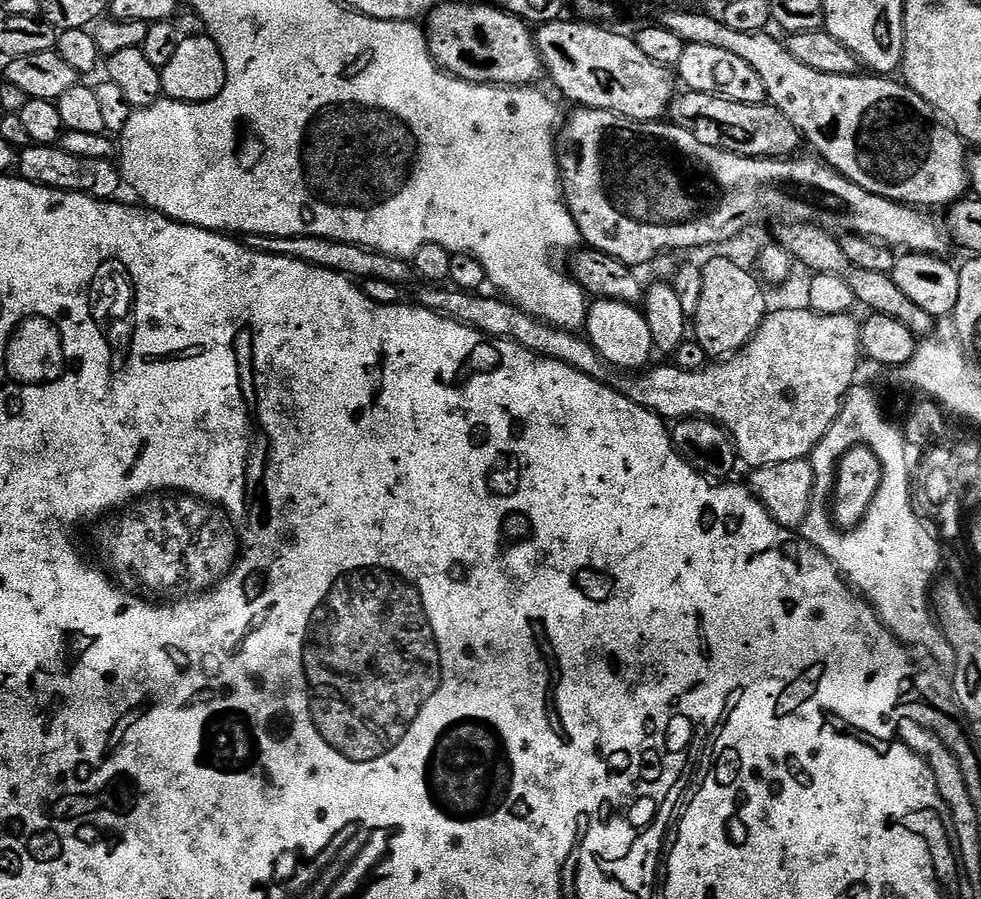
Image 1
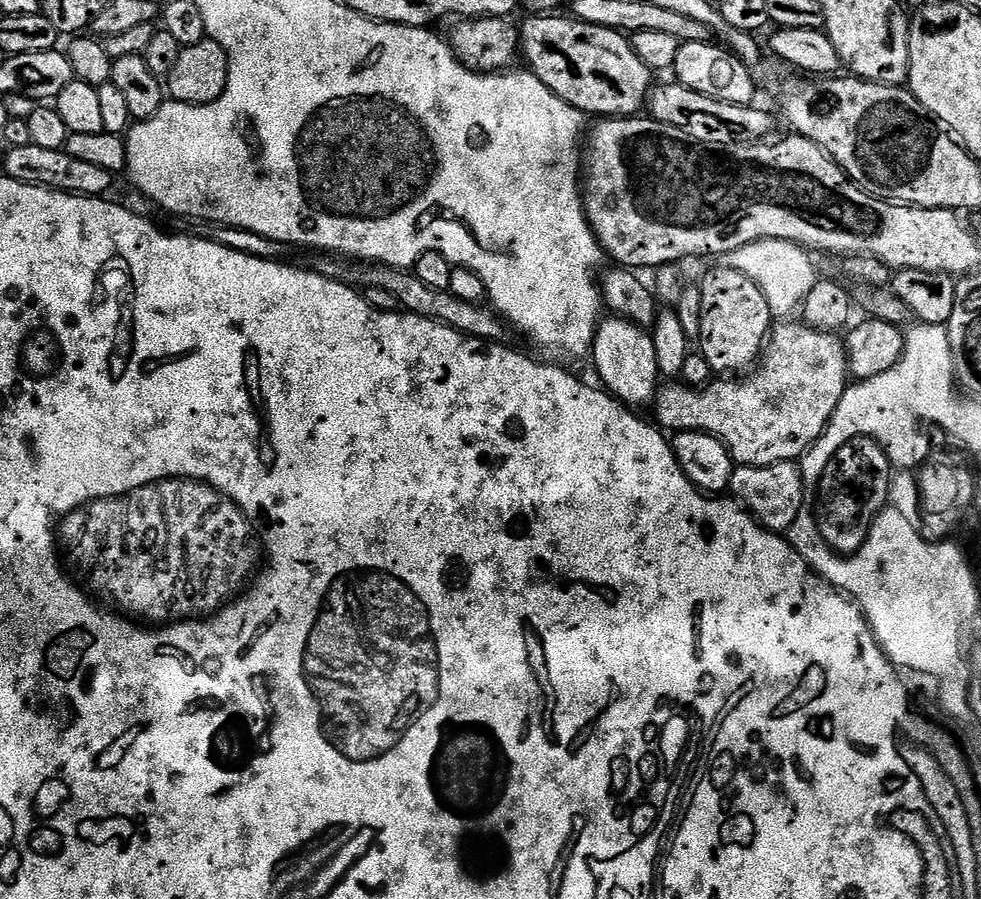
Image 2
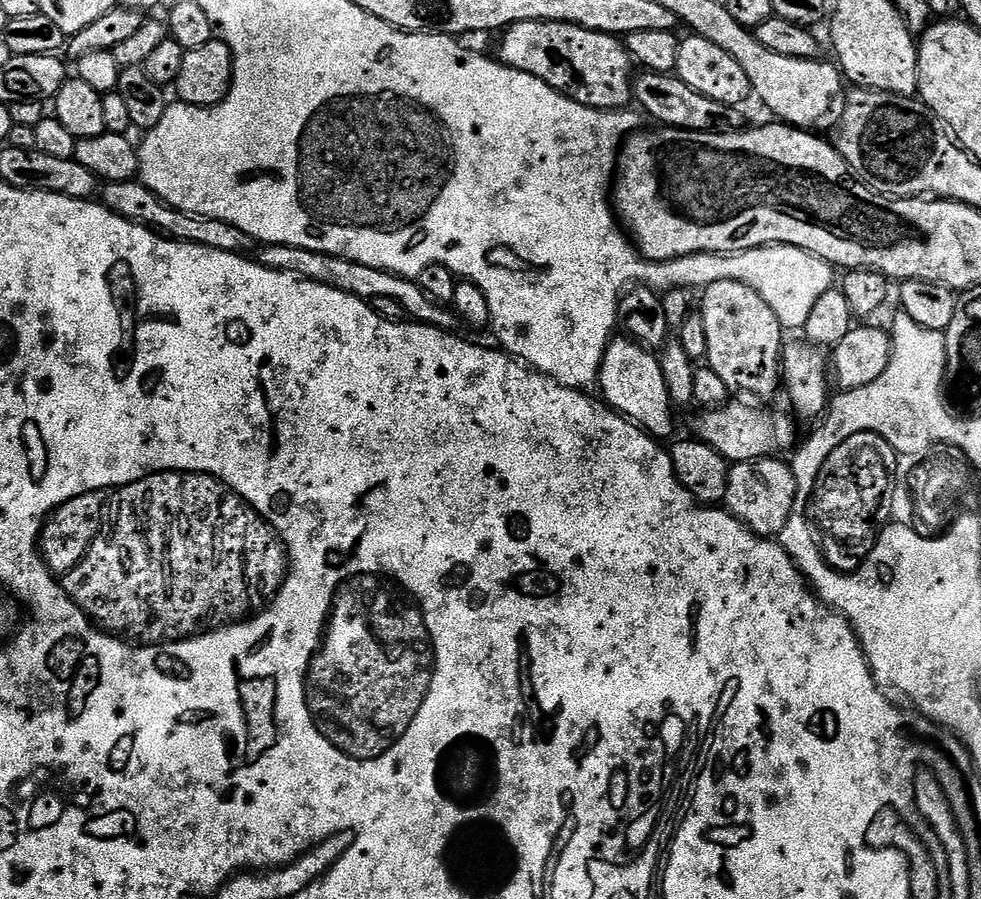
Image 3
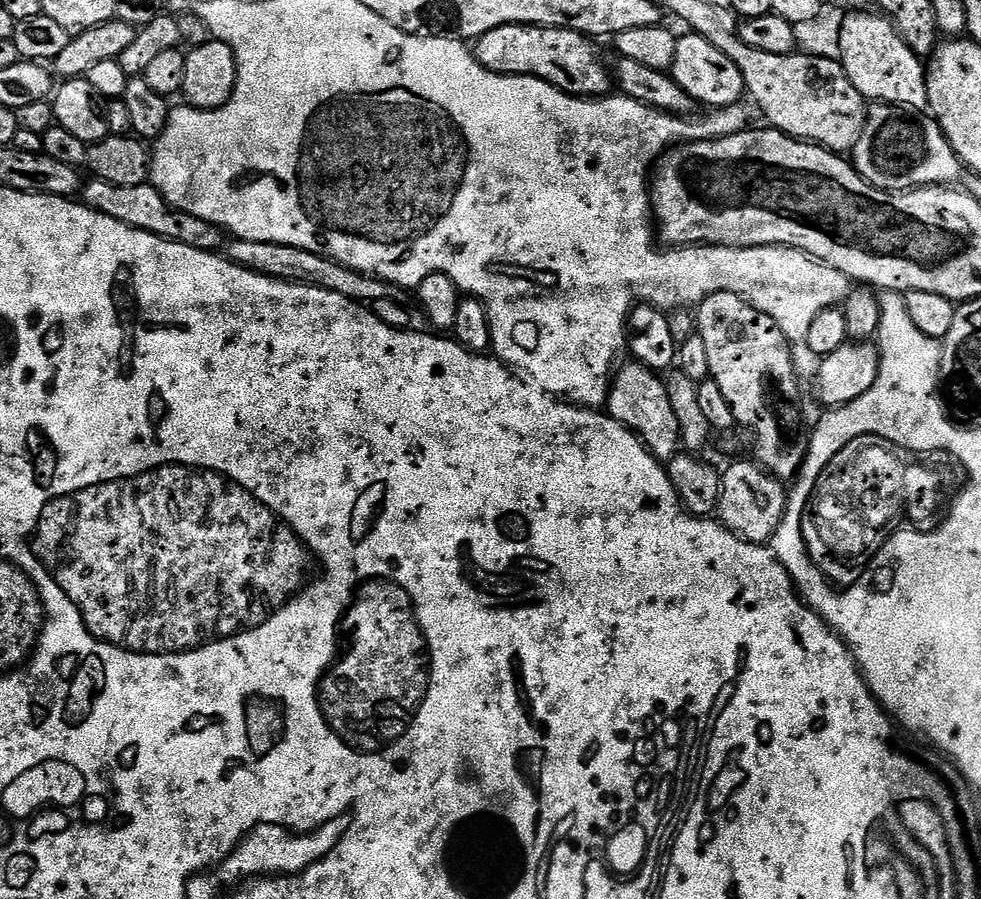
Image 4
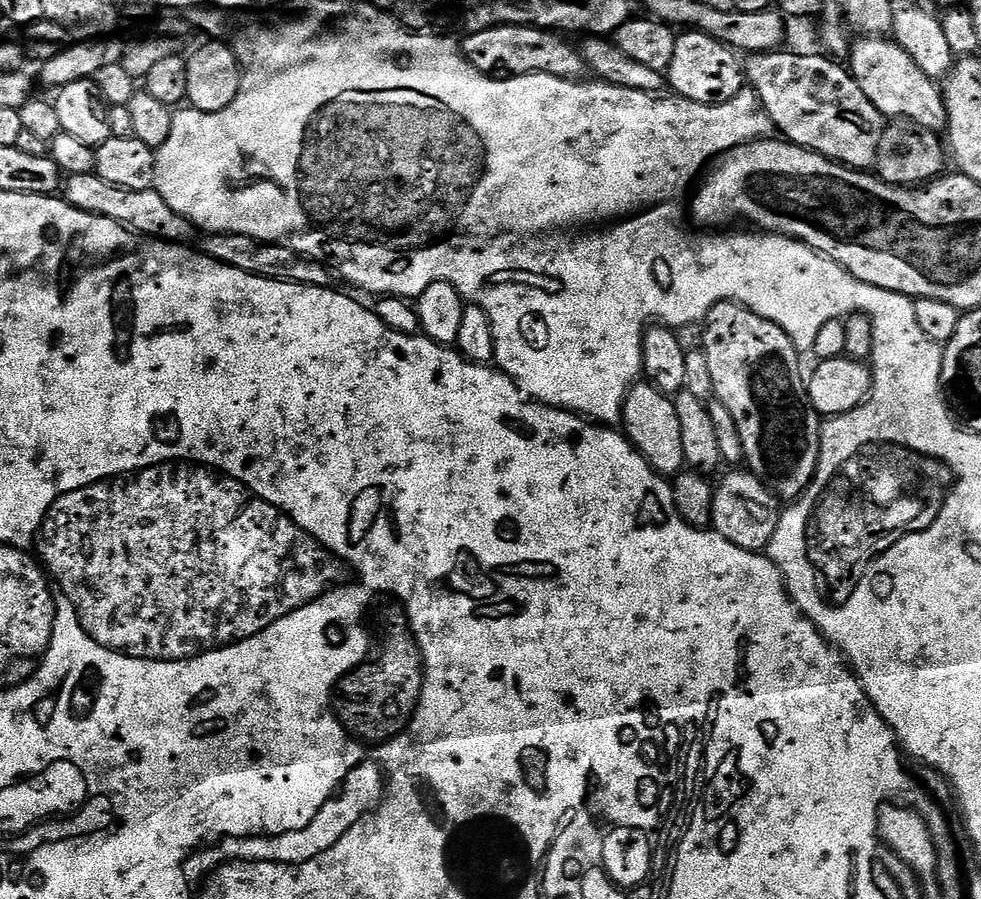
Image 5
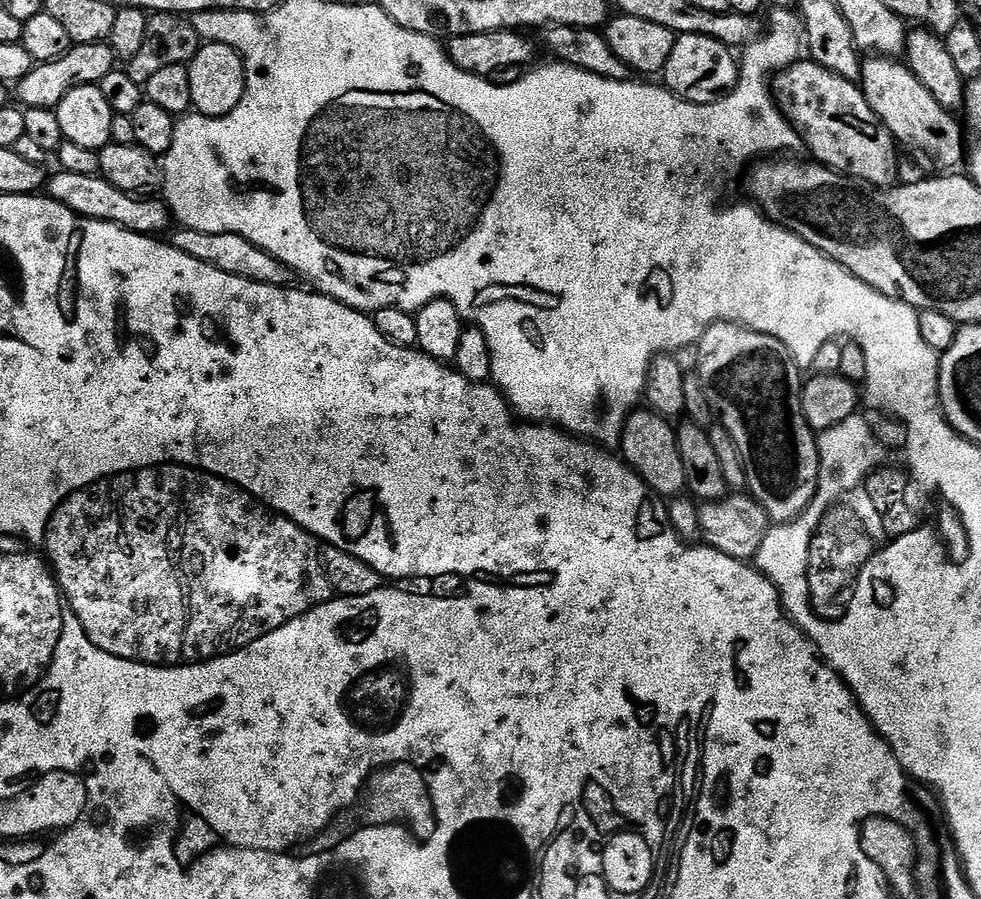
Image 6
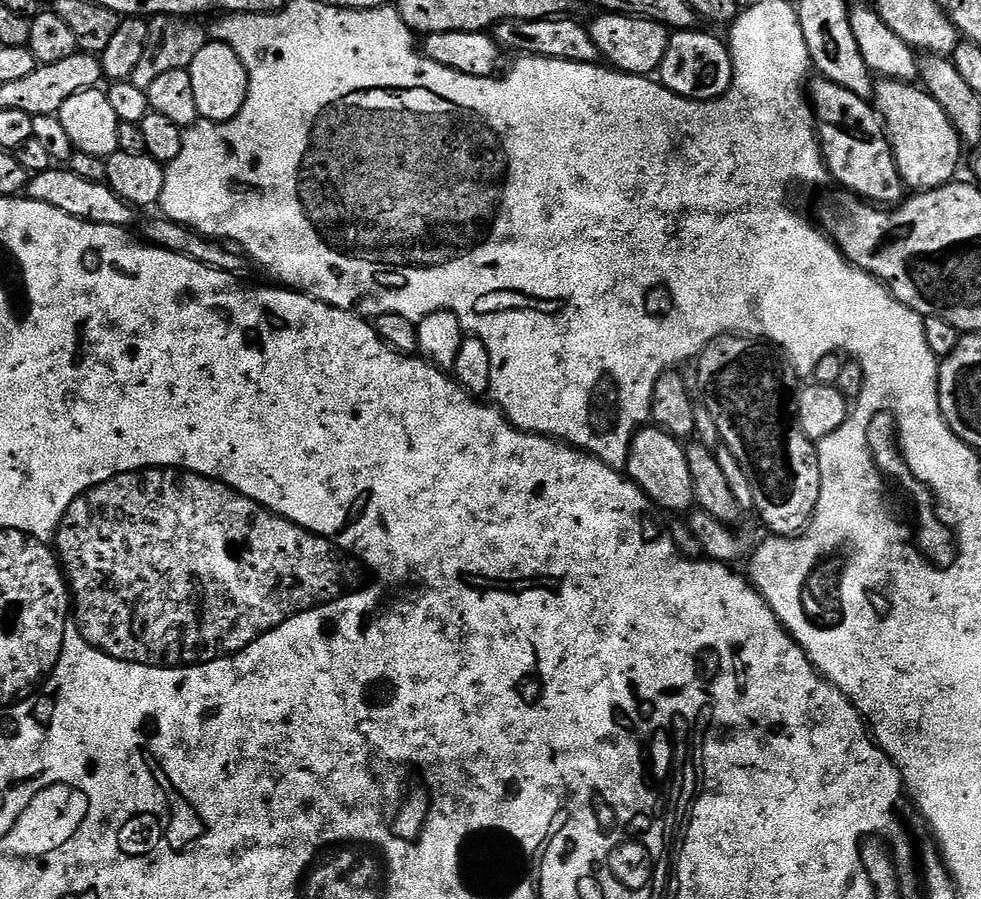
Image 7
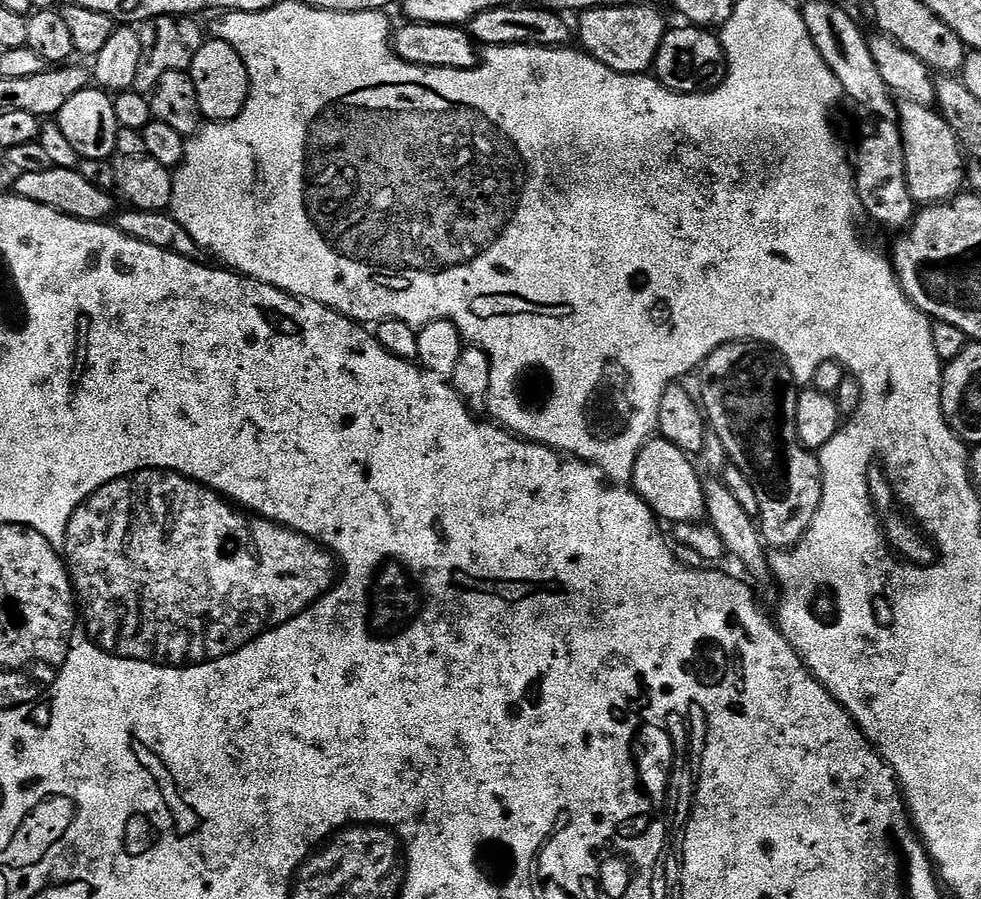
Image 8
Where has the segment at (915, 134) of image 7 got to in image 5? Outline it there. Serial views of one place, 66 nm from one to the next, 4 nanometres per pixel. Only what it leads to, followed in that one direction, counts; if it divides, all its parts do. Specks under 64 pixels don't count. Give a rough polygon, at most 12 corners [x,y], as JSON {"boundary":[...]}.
{"boundary":[[864,34],[846,64],[885,118],[943,133],[948,111],[895,40]]}

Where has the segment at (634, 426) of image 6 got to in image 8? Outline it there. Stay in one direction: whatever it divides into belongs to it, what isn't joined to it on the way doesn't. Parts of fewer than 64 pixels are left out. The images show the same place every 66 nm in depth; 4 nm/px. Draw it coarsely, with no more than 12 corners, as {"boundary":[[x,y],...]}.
{"boundary":[[663,438],[640,452],[630,484],[661,521],[708,515],[693,457]]}

